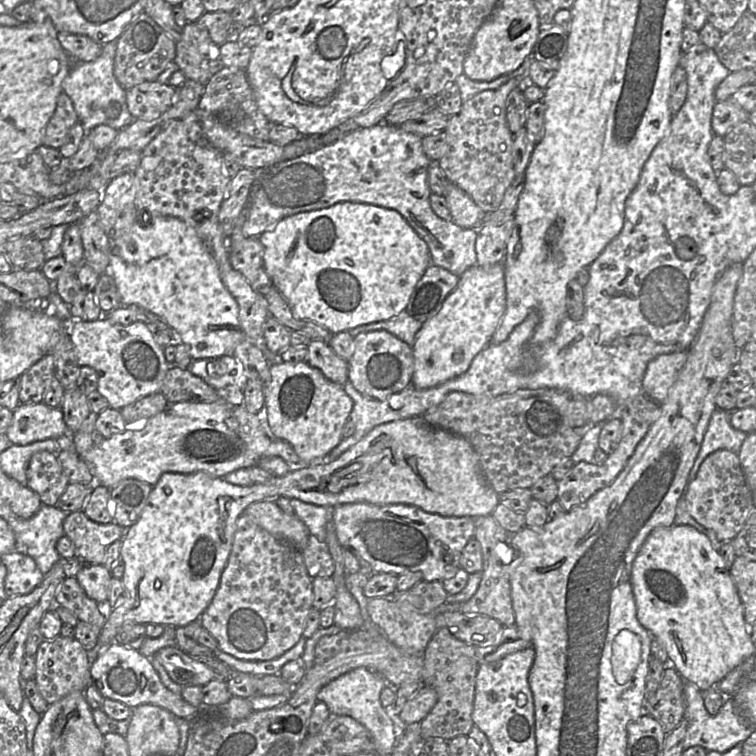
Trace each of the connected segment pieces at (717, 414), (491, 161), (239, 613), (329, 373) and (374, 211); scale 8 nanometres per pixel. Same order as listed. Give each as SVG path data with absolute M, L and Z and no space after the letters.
M716 408L712 413L699 453L690 470L688 483L694 480L701 463L709 454L717 450L728 450L735 454L739 453L742 443L748 434L731 426L730 414L731 412L720 408Z
M512 78L495 90L485 90L462 103L460 111L449 117L444 132L448 151L436 163L446 178L467 193L485 213L500 206L516 174L513 167L514 135L506 121L506 99L509 93L527 82Z
M241 514L236 522L232 548L219 586L200 617L202 627L216 639L218 648L240 660L264 661L277 658L302 637L312 603L312 578L308 575L301 551L270 534L250 516Z
M313 339L307 346L306 362L317 368L331 382L344 385L348 380L348 363L338 356L329 345Z
M339 202L333 206L300 212L280 220L273 228L262 233L258 240L264 247L264 267L272 285L287 301L292 314L301 320L309 320L326 328L331 334L350 331L361 325L389 320L398 316L408 305L418 281L431 264L429 249L425 241L415 232L406 219L396 210L360 202Z

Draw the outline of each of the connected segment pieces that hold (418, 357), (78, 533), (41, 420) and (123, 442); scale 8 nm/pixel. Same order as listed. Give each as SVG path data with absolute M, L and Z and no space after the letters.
M502 263L489 267L473 265L460 277L439 312L422 324L412 346L414 371L411 384L428 389L465 373L474 357L489 345L506 309Z
M70 512L63 522L63 530L75 546L75 555L83 565L104 565L107 548L115 541L122 540L126 529L115 523L100 524L90 520L84 512Z
M21 403L13 410L13 418L6 435L13 444L26 445L35 441L57 439L69 434L61 408L52 408L45 403Z
M178 402L174 404L169 404L169 406L162 412L157 415L149 418L147 421L143 421L135 426L128 426L128 429L124 430L121 433L112 435L109 438L104 438L103 442L100 445L93 446L89 451L84 455L80 456L91 468L95 480L105 486L108 489L115 487L120 481L125 479L136 479L145 483L148 483L151 486L154 486L161 475L166 472L172 473L182 473L182 474L191 474L194 472L205 472L213 477L223 478L230 472L233 472L240 468L251 468L258 464L259 460L263 457L277 456L283 459L286 463L294 466L309 466L310 464L303 464L301 459L293 450L292 446L281 439L276 438L271 432L269 426L264 428L261 424L261 421L257 414L250 413L246 410L244 405L232 405L227 402Z

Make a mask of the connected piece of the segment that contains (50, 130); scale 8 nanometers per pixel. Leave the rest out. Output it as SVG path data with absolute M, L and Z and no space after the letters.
M63 91L58 96L57 106L44 131L43 144L47 147L59 149L70 128L78 122L71 98Z

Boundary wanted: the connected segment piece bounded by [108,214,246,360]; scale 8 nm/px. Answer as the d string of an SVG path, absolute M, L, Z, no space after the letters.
M145 215L142 222L136 221L127 233L110 240L108 272L116 283L121 306L137 305L159 316L187 347L193 360L233 356L235 347L246 336L240 327L239 305L223 284L214 255L184 221L171 216Z

